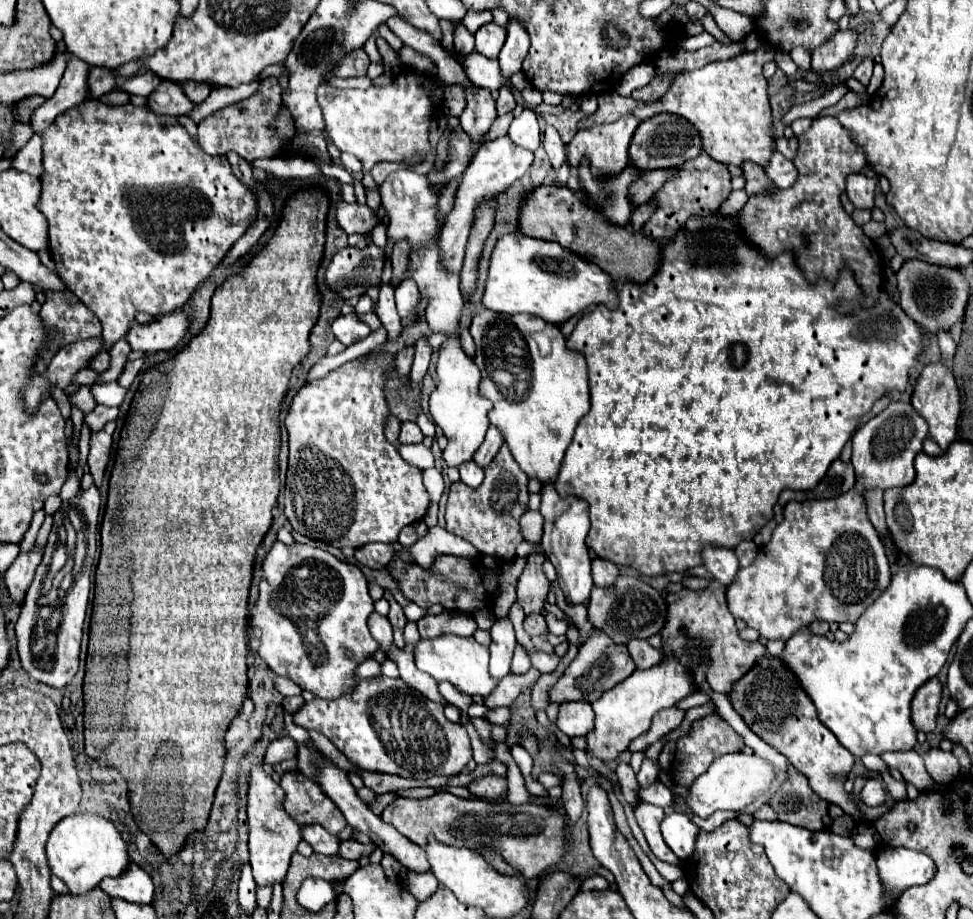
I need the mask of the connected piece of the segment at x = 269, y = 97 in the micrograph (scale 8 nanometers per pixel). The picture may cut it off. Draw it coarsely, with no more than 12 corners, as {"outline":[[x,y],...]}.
{"outline":[[277,77],[199,123],[207,155],[273,159]]}

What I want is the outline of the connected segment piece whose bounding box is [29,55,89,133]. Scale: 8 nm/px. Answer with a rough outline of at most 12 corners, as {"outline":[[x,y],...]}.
{"outline":[[71,55],[55,95],[29,119],[43,133],[89,99],[89,65]]}

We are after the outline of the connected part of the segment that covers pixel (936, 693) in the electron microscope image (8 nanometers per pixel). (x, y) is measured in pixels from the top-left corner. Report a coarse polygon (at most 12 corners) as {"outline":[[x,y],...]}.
{"outline":[[941,683],[921,685],[911,701],[911,723],[917,731],[935,729]]}

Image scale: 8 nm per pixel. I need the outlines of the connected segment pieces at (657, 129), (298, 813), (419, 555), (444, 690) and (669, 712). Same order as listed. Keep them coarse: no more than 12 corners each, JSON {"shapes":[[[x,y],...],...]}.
{"shapes":[[[659,113],[637,127],[629,161],[673,169],[701,153],[699,131]],[[285,773],[285,811],[337,835],[345,817],[303,773]],[[431,527],[407,549],[429,567],[439,553],[475,557],[477,549],[443,527]],[[439,683],[441,695],[462,712],[460,724],[469,721],[467,707],[472,697],[459,693],[451,683]],[[677,707],[653,715],[651,727],[629,747],[645,751],[679,727],[685,711]]]}

